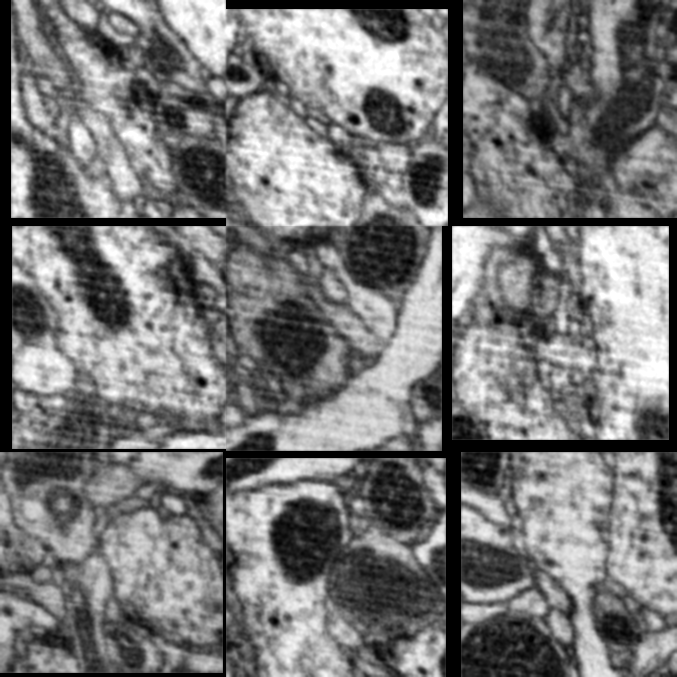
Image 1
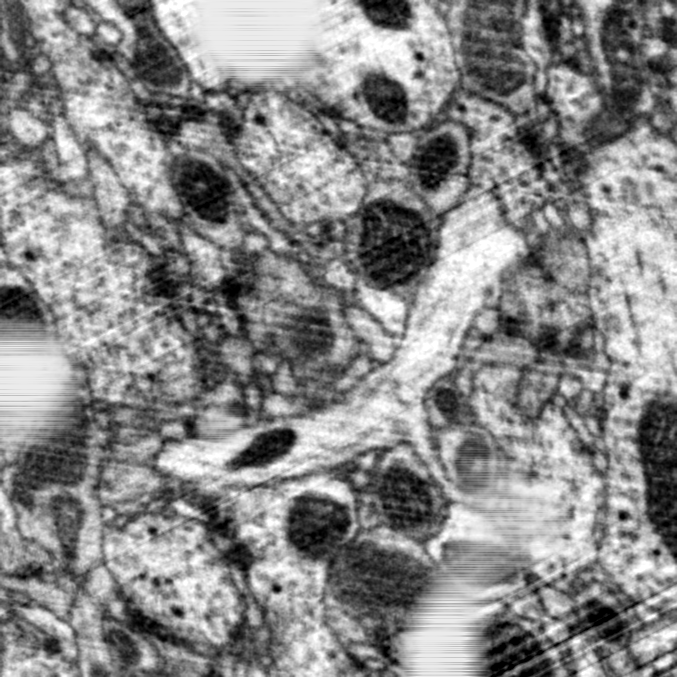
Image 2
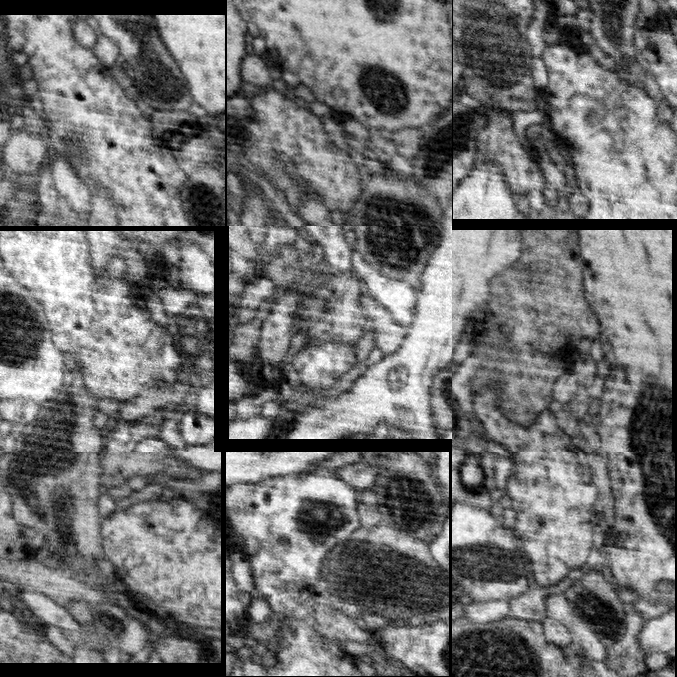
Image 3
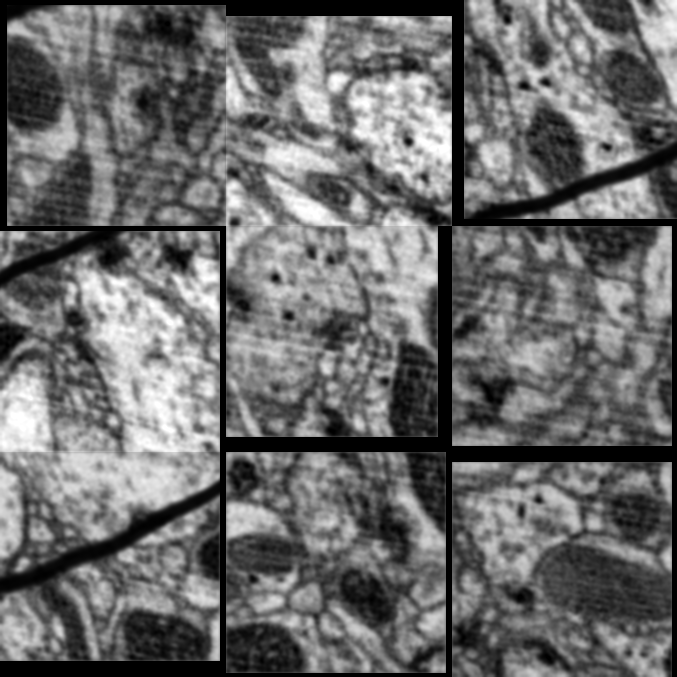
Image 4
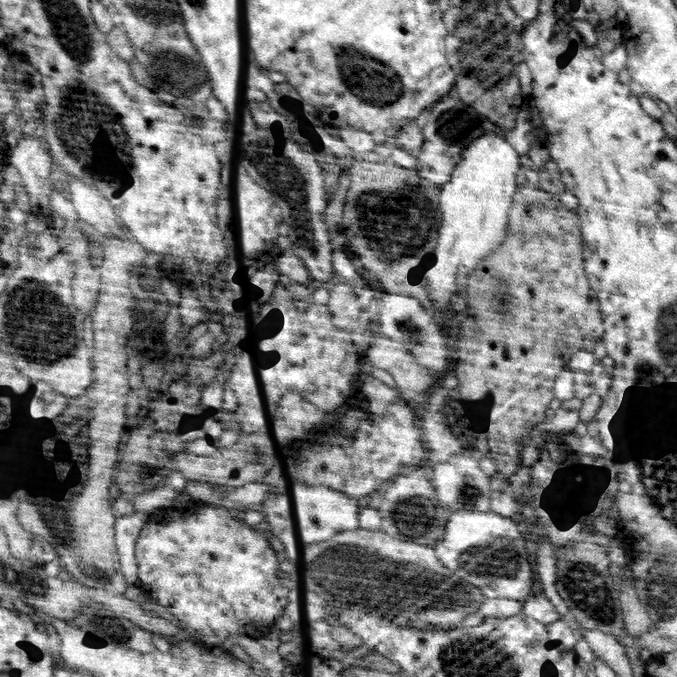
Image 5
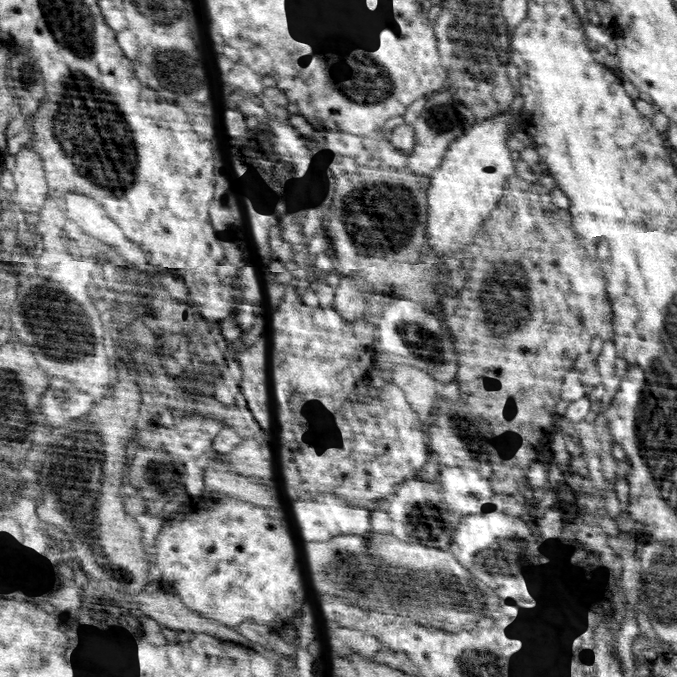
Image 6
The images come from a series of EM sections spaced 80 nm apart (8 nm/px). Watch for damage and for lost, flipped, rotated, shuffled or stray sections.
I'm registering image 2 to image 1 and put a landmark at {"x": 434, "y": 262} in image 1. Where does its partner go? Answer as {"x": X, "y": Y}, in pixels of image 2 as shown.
{"x": 444, "y": 263}

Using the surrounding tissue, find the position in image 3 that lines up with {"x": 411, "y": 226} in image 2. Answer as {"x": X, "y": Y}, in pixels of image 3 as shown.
{"x": 411, "y": 225}

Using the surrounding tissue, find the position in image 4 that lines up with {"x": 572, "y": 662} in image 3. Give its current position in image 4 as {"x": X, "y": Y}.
{"x": 342, "y": 655}

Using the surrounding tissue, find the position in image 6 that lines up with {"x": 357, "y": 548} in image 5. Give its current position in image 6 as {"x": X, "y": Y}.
{"x": 364, "y": 550}

